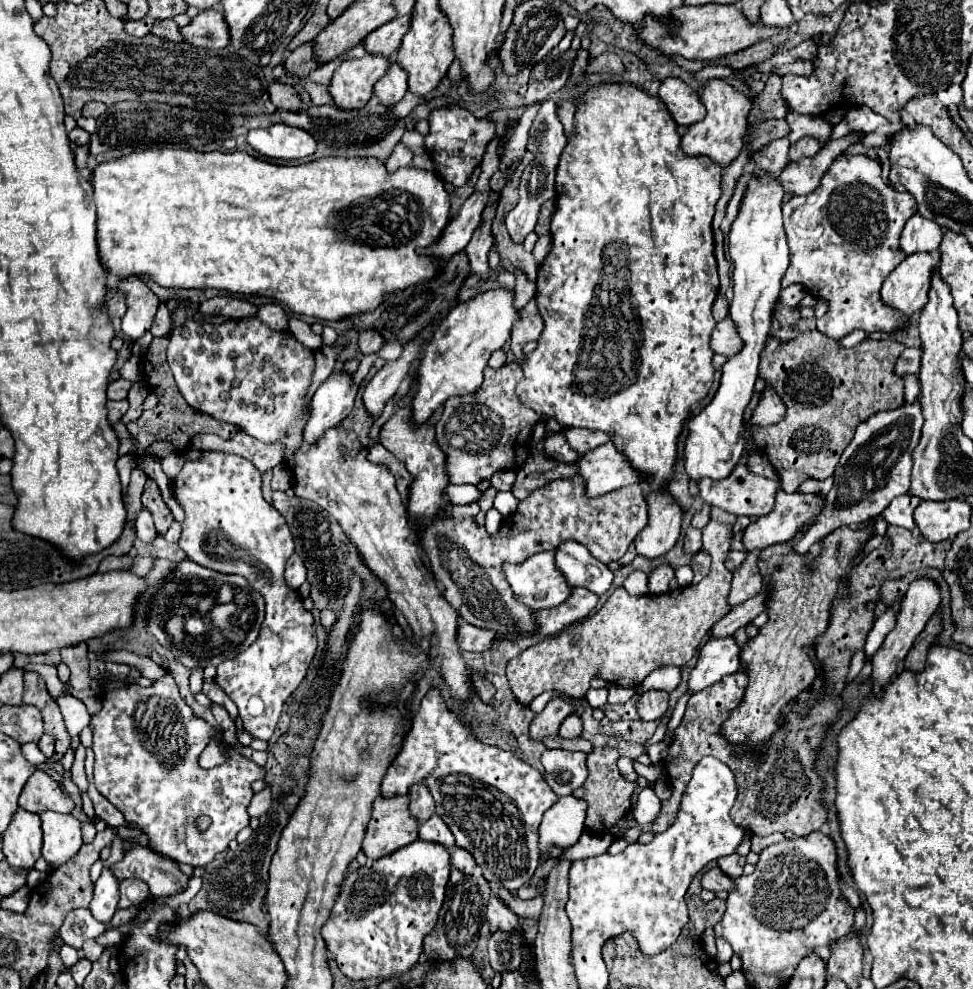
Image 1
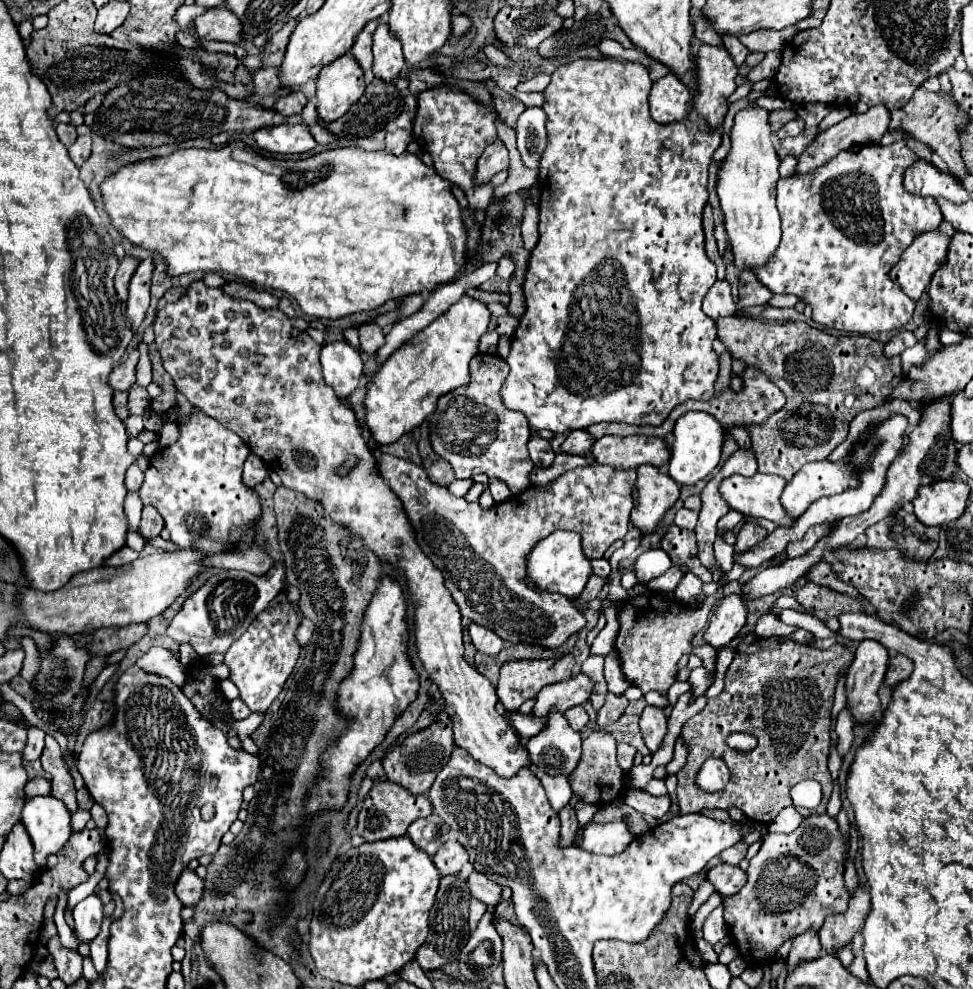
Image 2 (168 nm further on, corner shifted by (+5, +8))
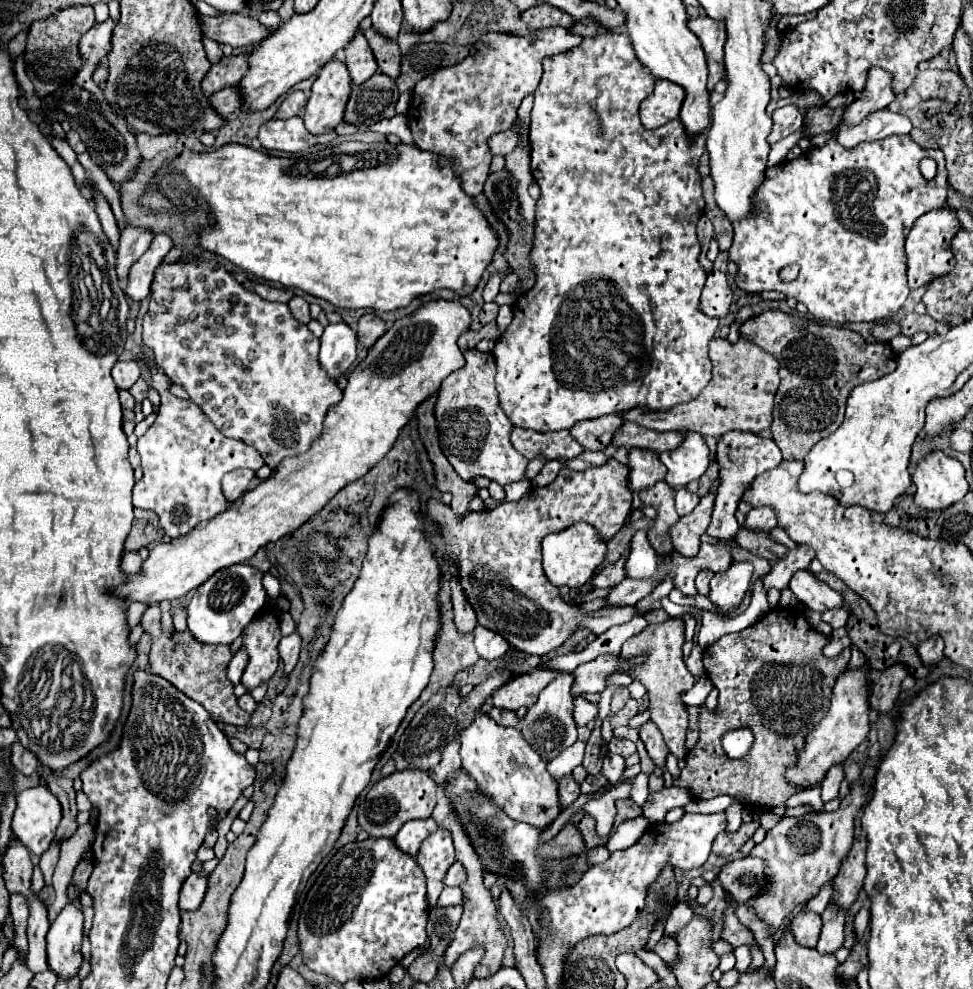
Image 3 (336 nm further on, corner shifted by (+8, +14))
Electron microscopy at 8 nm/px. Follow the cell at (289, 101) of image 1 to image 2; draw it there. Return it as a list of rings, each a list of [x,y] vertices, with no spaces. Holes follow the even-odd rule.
[[[291,92],[289,96],[283,96],[277,102],[277,112],[283,116],[295,116],[295,114],[301,114],[305,104],[307,104],[307,98],[301,92]]]

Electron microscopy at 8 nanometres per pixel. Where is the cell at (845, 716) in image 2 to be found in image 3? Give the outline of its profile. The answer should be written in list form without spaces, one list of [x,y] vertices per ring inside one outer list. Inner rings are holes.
[[[834,764],[834,766],[828,770],[828,774],[826,774],[824,782],[822,782],[822,800],[824,800],[824,802],[828,802],[828,800],[832,800],[832,798],[838,796],[838,790],[840,790],[842,780],[844,780],[842,764]]]

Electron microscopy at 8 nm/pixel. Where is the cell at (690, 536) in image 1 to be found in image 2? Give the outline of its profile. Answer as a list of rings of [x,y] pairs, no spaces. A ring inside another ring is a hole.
[[[681,508],[681,510],[675,514],[675,524],[681,526],[681,528],[693,530],[693,528],[695,528],[695,522],[697,522],[697,512],[693,512],[693,510]]]

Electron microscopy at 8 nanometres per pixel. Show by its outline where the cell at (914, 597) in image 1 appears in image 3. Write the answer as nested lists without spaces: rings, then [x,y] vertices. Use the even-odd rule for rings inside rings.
[[[848,668],[842,672],[834,684],[832,690],[832,704],[824,720],[816,724],[816,728],[808,734],[808,740],[804,744],[804,750],[800,752],[798,764],[792,766],[786,776],[792,784],[802,786],[802,788],[812,788],[816,786],[824,774],[830,770],[832,764],[844,762],[846,756],[862,744],[862,740],[868,736],[868,712],[870,712],[870,684],[868,684],[868,672],[862,668]]]

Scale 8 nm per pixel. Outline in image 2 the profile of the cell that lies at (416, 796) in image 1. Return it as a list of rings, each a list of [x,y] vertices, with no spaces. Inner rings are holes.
[[[443,712],[441,718],[437,722],[433,722],[431,726],[409,734],[401,744],[397,744],[385,758],[383,758],[383,766],[387,772],[387,780],[401,784],[405,788],[409,788],[413,794],[427,794],[431,784],[435,782],[439,770],[443,770],[443,766],[449,762],[449,756],[453,752],[453,730],[451,730],[451,718],[447,718],[447,714]]]

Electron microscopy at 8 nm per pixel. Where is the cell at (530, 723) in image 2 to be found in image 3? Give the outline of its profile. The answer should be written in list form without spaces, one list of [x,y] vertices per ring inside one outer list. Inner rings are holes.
[[[492,708],[490,714],[494,716],[494,720],[502,726],[518,726],[520,724],[520,718],[516,712],[512,710],[502,710],[502,708]]]

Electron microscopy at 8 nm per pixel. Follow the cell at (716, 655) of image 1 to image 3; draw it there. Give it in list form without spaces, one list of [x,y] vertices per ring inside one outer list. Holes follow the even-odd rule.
[[[736,562],[732,564],[730,572],[718,572],[714,574],[710,582],[710,602],[716,604],[718,612],[722,614],[734,614],[740,606],[744,594],[748,592],[752,576],[752,564],[750,562]]]

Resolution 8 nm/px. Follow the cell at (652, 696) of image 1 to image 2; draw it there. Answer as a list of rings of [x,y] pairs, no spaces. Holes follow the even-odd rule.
[[[647,706],[641,714],[641,734],[643,734],[643,740],[649,748],[651,754],[655,754],[659,748],[661,748],[661,742],[667,734],[667,718],[663,714],[661,708],[655,708],[655,706]]]

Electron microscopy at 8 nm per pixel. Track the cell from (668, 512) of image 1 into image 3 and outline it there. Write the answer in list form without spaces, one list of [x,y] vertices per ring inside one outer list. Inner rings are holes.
[[[640,448],[630,450],[628,466],[630,466],[630,490],[636,494],[642,492],[644,488],[650,488],[656,482],[664,480],[666,472],[668,472],[656,452],[648,452],[648,450],[640,450]]]

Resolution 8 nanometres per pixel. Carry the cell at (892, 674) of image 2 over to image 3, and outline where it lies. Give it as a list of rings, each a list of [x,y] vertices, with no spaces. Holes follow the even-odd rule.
[[[894,664],[894,666],[882,670],[878,674],[878,680],[872,684],[870,706],[880,712],[892,710],[894,700],[898,698],[898,692],[900,692],[900,684],[906,678],[906,674],[908,674],[908,668],[904,664]]]

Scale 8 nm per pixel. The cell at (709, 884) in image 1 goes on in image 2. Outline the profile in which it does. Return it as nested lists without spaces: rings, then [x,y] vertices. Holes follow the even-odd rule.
[[[719,864],[709,870],[707,880],[713,882],[715,890],[721,896],[733,896],[741,890],[741,886],[747,882],[747,874],[739,866],[729,866],[729,864]]]

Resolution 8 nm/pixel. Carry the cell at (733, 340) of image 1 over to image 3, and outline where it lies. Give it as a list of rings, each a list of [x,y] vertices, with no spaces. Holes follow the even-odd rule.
[[[780,310],[752,316],[740,326],[740,336],[758,344],[780,362],[782,378],[776,392],[770,432],[784,460],[804,460],[812,444],[840,428],[852,388],[886,376],[898,364],[898,356],[890,344],[868,344],[858,332],[848,328],[820,326],[800,314],[786,314]]]

